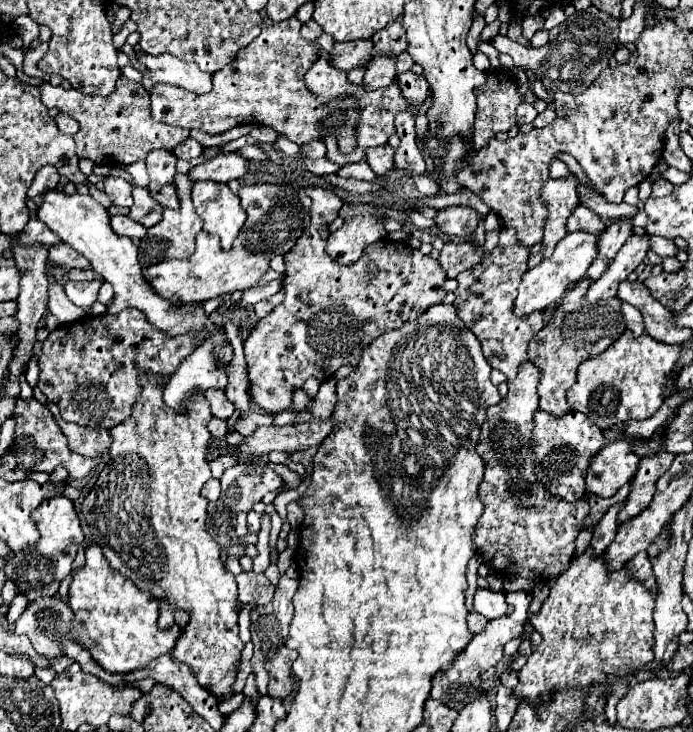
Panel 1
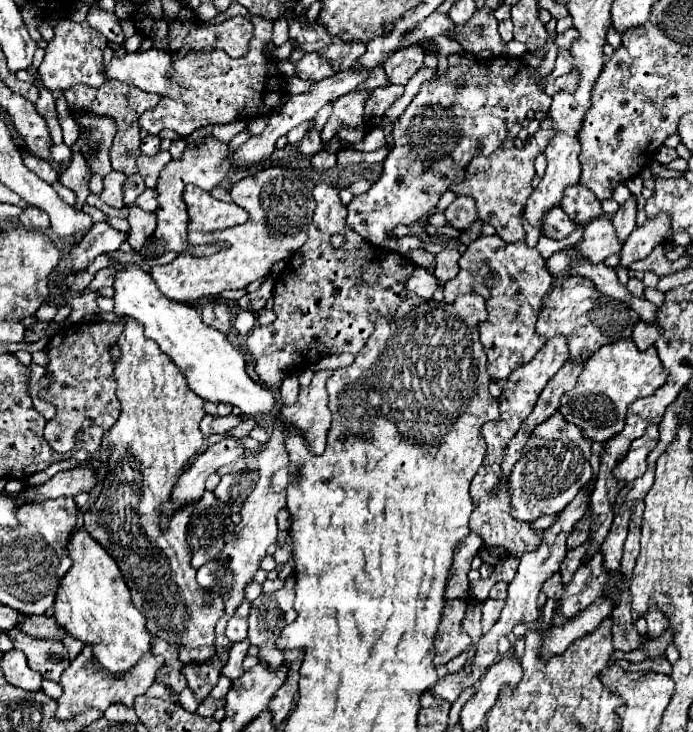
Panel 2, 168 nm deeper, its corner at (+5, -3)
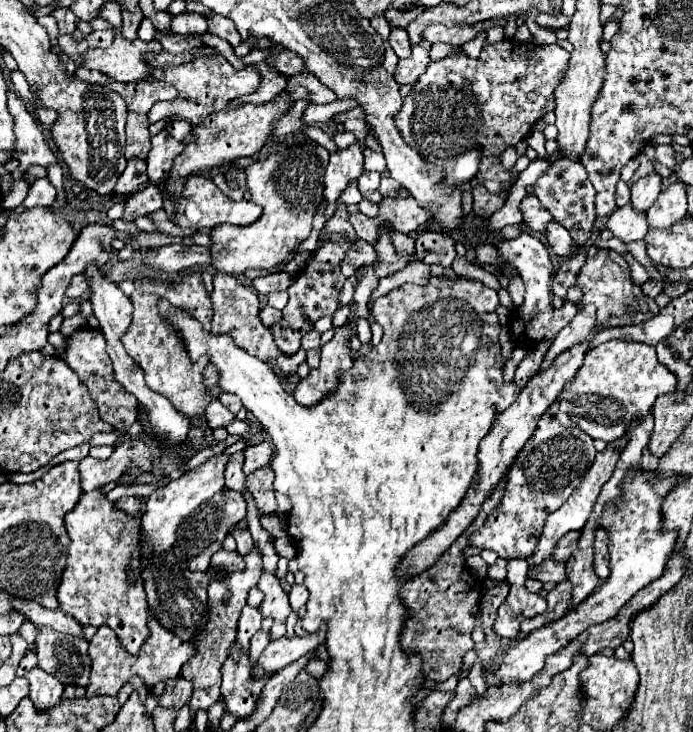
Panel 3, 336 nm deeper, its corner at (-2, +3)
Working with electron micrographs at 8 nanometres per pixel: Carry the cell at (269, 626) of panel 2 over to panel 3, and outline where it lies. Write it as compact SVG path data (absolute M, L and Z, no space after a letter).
M263 571L257 587L265 595L265 599L263 599L261 607L259 607L261 615L263 617L273 617L275 621L285 621L289 617L289 613L291 613L291 605L289 605L287 593L281 589L279 581L275 579L275 575Z

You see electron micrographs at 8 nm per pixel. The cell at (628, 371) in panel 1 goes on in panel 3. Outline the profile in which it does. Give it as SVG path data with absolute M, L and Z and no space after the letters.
M613 339L597 345L585 355L585 363L575 381L565 385L559 395L559 409L563 409L563 413L567 413L587 435L609 443L625 435L633 421L645 417L659 395L673 393L675 385L677 379L657 361L653 345Z

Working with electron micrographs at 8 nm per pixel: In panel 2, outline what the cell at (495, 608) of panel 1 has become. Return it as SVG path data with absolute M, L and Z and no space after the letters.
M484 601L482 605L482 631L488 633L492 629L492 625L498 621L500 617L500 611L502 611L502 601Z

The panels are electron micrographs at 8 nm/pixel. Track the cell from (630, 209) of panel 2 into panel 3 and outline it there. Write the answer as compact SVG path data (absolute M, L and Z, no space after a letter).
M651 173L631 185L631 203L635 205L635 209L645 211L653 205L659 193L661 193L661 175Z

